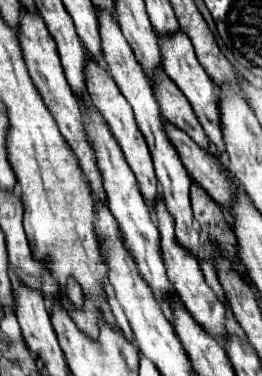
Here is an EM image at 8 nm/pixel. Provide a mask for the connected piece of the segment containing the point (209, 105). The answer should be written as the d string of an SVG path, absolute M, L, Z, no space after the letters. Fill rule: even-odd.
M179 32L179 34L175 34L175 38L159 38L159 44L163 48L163 70L165 70L165 74L187 96L187 100L191 102L193 112L197 114L203 130L207 132L209 140L217 146L219 156L223 156L225 154L225 142L223 142L223 132L221 132L221 114L219 114L217 86L211 82L211 78L207 76L207 72L203 70L203 66L199 66L199 60L195 56L191 40L183 32Z

